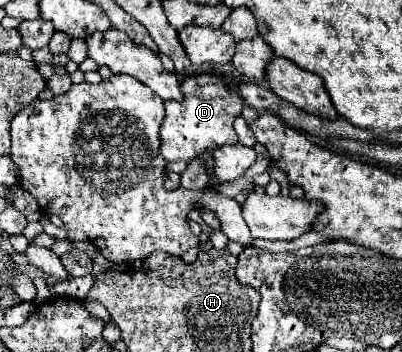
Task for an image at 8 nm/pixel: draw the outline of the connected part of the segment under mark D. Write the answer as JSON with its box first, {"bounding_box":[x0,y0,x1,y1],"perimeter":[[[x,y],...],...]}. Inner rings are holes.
{"bounding_box":[161,75,243,163],"perimeter":[[[195,75],[187,77],[181,83],[185,99],[181,103],[177,101],[165,101],[165,119],[161,125],[161,157],[167,163],[173,161],[193,161],[203,153],[213,153],[217,147],[223,147],[227,143],[239,143],[237,133],[233,129],[233,121],[237,115],[241,115],[243,99],[239,93],[229,87],[221,77],[215,75]]]}

